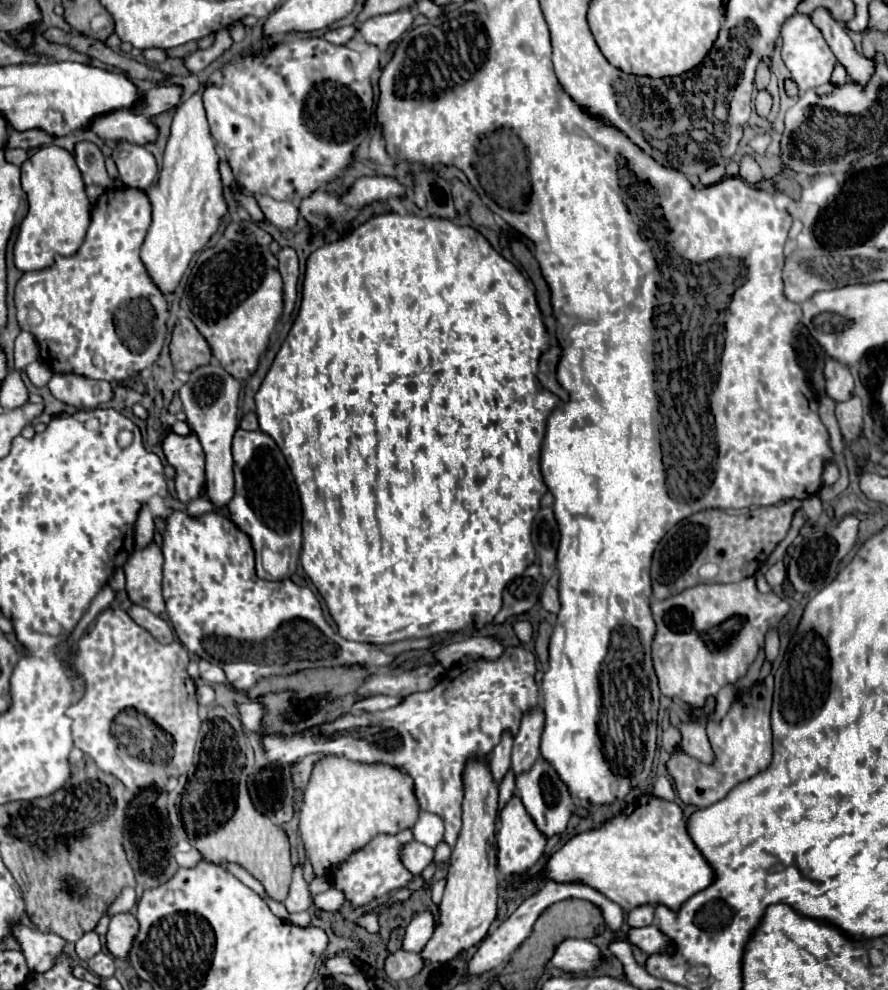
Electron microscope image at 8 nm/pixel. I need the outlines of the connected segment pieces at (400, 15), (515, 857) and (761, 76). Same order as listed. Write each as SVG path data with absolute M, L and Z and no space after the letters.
M394 11L388 15L378 15L360 25L360 35L376 45L380 51L386 51L388 45L402 37L402 33L412 25L412 11Z
M514 795L508 805L504 807L504 811L500 813L500 831L498 831L498 847L500 847L500 855L498 855L498 867L502 873L512 873L516 879L522 879L542 857L546 845L546 837L536 829L534 821L530 819L530 815L526 813L522 801L518 795Z
M762 59L762 61L760 61L760 65L758 65L758 71L756 71L756 85L758 85L760 89L764 89L764 87L768 85L768 81L770 81L768 61L766 61L766 59Z

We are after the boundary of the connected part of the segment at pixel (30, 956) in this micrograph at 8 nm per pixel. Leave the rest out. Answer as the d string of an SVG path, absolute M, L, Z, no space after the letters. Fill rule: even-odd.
M12 923L10 933L20 943L32 973L48 971L52 967L56 955L62 953L62 947L66 943L62 937L58 937L54 933L44 933L40 929L32 929L22 923Z

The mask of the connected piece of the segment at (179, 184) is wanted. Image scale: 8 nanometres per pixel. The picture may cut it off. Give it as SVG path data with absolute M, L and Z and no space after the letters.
M204 85L176 107L172 133L164 151L164 163L156 185L146 189L152 203L152 225L144 239L140 259L160 293L170 295L178 289L184 271L194 253L198 253L218 231L222 217L228 213L224 183L220 177L220 155L210 133L202 103Z

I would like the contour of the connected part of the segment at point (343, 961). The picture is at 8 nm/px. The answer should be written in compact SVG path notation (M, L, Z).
M330 957L326 961L326 967L330 969L330 973L360 973L360 969L348 957Z

